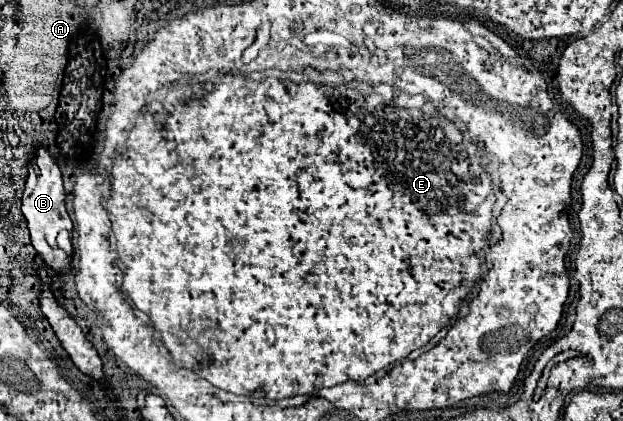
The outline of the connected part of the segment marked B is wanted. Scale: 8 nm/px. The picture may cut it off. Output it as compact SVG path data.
M39 146L33 160L29 162L29 174L27 174L27 184L25 184L25 192L23 192L23 216L27 220L27 228L31 234L31 242L35 246L35 250L41 254L41 258L45 260L47 266L51 266L55 272L65 272L69 270L69 254L65 254L59 246L57 246L57 234L61 230L69 230L73 228L73 222L65 210L65 190L63 190L63 180L61 180L61 170L55 162L55 158L43 148Z

